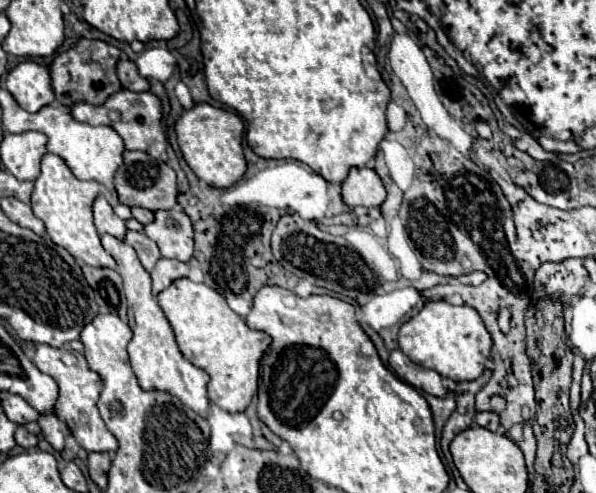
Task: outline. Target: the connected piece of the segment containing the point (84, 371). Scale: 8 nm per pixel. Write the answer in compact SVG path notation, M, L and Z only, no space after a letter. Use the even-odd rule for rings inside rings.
M37 345L37 353L35 353L33 363L41 373L53 377L55 383L59 385L59 397L55 403L55 413L67 423L67 427L71 429L77 443L85 451L115 453L117 451L117 439L113 437L113 433L109 433L109 429L105 427L105 423L97 411L101 381L99 381L99 375L89 369L84 354L75 350L55 349L51 345Z

